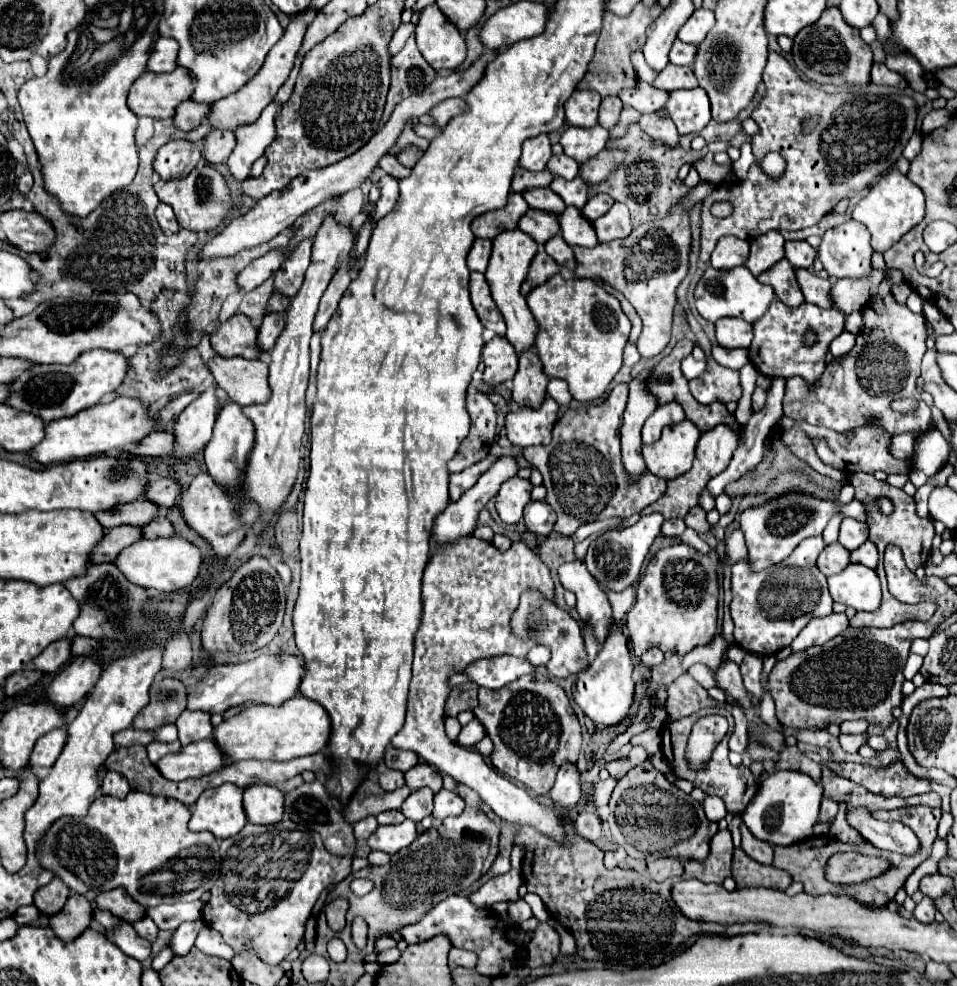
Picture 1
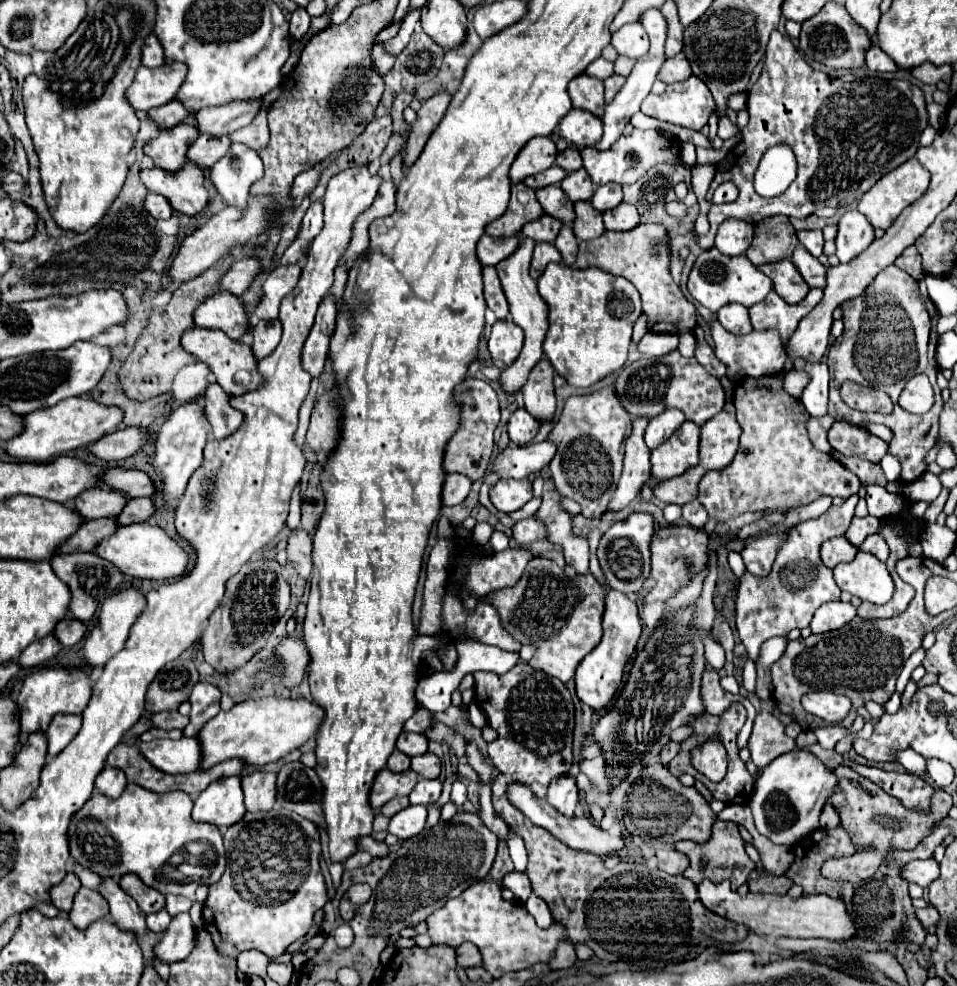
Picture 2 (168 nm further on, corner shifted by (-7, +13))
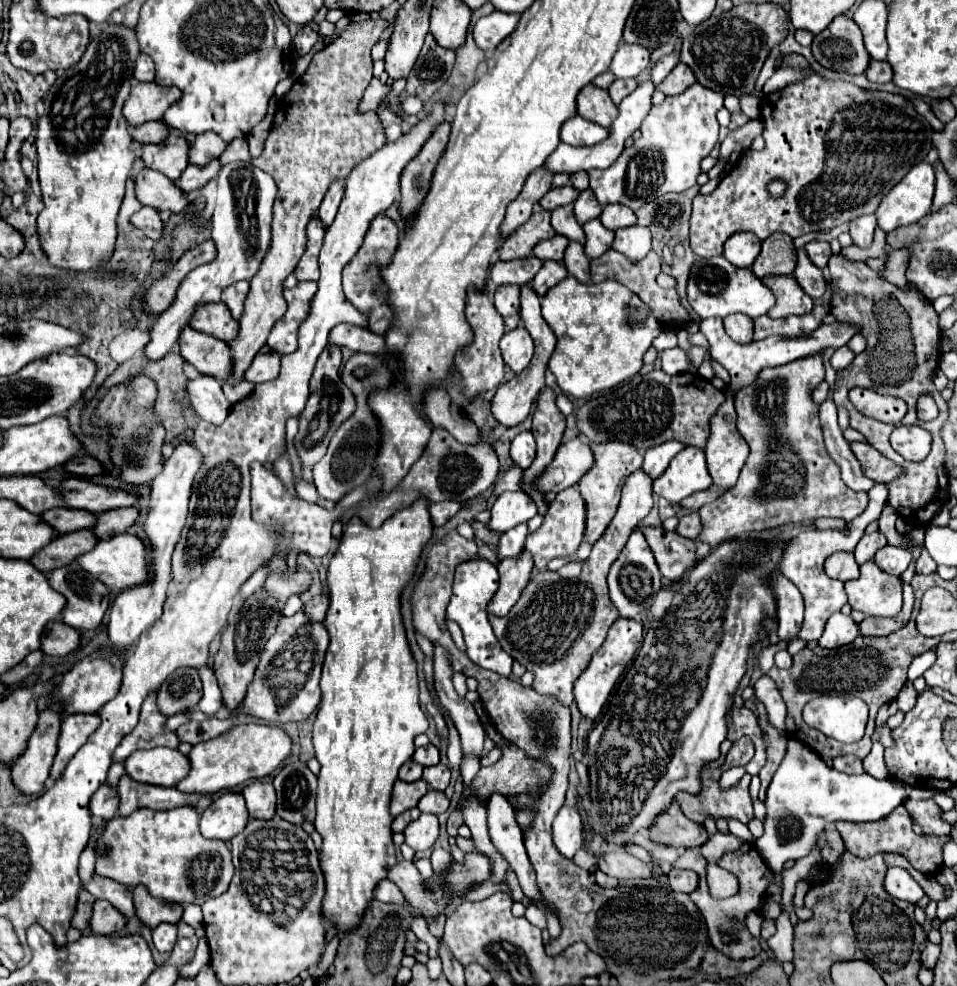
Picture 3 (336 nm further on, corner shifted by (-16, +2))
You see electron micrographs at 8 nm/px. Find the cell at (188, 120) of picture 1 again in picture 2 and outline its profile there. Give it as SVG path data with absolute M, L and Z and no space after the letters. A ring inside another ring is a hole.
M171 100L171 102L167 102L165 106L147 110L147 118L149 118L151 122L155 122L161 130L173 128L175 124L183 122L183 118L185 118L187 114L189 114L189 112L187 112L177 100Z

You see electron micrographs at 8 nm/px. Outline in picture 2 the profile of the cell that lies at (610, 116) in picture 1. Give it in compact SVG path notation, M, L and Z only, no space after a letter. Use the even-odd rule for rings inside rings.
M613 74L613 76L609 76L605 80L605 102L613 100L613 96L619 92L619 88L623 86L623 82L625 82L625 78L617 76L617 74Z

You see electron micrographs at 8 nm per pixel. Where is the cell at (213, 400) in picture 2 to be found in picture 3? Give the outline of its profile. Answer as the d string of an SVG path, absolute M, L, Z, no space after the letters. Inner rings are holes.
M202 375L200 379L192 379L188 383L188 393L190 393L192 407L204 421L224 423L232 403L224 397L222 385L218 379L212 379L206 375Z

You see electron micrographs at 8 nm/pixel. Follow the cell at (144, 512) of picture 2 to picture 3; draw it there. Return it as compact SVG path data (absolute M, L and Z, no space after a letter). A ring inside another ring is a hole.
M124 507L124 509L112 509L110 513L98 515L98 523L94 525L94 533L98 539L110 539L118 533L128 531L140 517L140 511L136 507Z

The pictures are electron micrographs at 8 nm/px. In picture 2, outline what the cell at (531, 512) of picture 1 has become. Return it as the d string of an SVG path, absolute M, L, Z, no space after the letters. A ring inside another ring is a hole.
M531 516L531 518L525 518L525 520L519 520L515 526L513 526L513 534L511 534L511 538L519 544L519 546L525 546L525 548L529 548L531 546L531 542L535 542L535 540L541 540L543 536L545 536L545 526L541 524L541 522L535 518L535 516Z

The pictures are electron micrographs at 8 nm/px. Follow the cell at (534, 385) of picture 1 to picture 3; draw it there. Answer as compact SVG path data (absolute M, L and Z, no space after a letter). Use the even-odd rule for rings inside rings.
M542 387L538 395L538 403L532 415L532 435L538 443L538 453L534 463L524 471L524 481L522 481L522 491L532 495L532 499L538 505L538 513L546 513L546 501L542 493L536 493L532 489L532 481L544 471L544 467L552 461L560 441L562 433L566 429L566 417L562 411L556 407L556 393L552 387Z

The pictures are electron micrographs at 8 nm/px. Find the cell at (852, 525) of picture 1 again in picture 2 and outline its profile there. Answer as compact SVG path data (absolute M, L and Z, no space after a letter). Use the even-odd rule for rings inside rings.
M867 516L867 518L853 518L845 538L853 544L853 546L861 546L863 540L869 536L869 534L875 534L879 530L879 518L873 518L873 516Z

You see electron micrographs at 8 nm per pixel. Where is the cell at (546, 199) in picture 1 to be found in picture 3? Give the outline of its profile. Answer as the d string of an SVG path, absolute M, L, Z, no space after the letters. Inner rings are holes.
M556 207L552 211L552 227L558 235L568 237L570 241L580 241L584 243L584 231L582 225L576 221L576 217L566 209L566 207Z

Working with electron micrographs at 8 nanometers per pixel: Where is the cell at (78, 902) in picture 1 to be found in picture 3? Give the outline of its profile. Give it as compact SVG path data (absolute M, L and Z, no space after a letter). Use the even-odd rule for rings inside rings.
M96 901L94 913L90 919L90 929L96 935L112 935L116 931L122 931L126 925L126 919L120 911L116 911L108 901Z

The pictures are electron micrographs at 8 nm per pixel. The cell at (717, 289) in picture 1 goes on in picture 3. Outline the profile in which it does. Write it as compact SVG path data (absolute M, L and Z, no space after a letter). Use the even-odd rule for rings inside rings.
M724 257L696 259L696 263L692 265L690 281L688 281L688 301L702 319L706 319L706 317L722 317L724 319L732 313L744 313L754 319L754 317L766 315L776 305L776 297L752 273L752 269L734 267Z

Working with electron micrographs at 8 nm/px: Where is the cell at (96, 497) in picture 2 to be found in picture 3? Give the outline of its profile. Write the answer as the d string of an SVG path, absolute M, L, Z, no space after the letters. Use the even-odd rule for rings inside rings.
M56 507L48 513L42 513L42 519L52 525L60 535L80 531L80 529L92 529L98 521L96 513L84 511L84 509L72 509L72 507Z

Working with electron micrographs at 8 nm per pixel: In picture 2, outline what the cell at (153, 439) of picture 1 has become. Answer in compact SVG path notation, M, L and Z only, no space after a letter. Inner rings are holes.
M125 428L119 432L105 434L103 438L99 438L99 442L93 442L87 450L105 462L111 462L111 460L125 460L133 456L143 444L145 438L141 436L139 428Z

